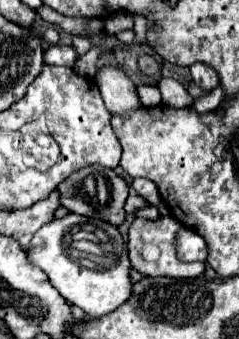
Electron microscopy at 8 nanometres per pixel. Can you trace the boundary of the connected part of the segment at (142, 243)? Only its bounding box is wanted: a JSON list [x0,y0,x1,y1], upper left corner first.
[128,217,204,279]

